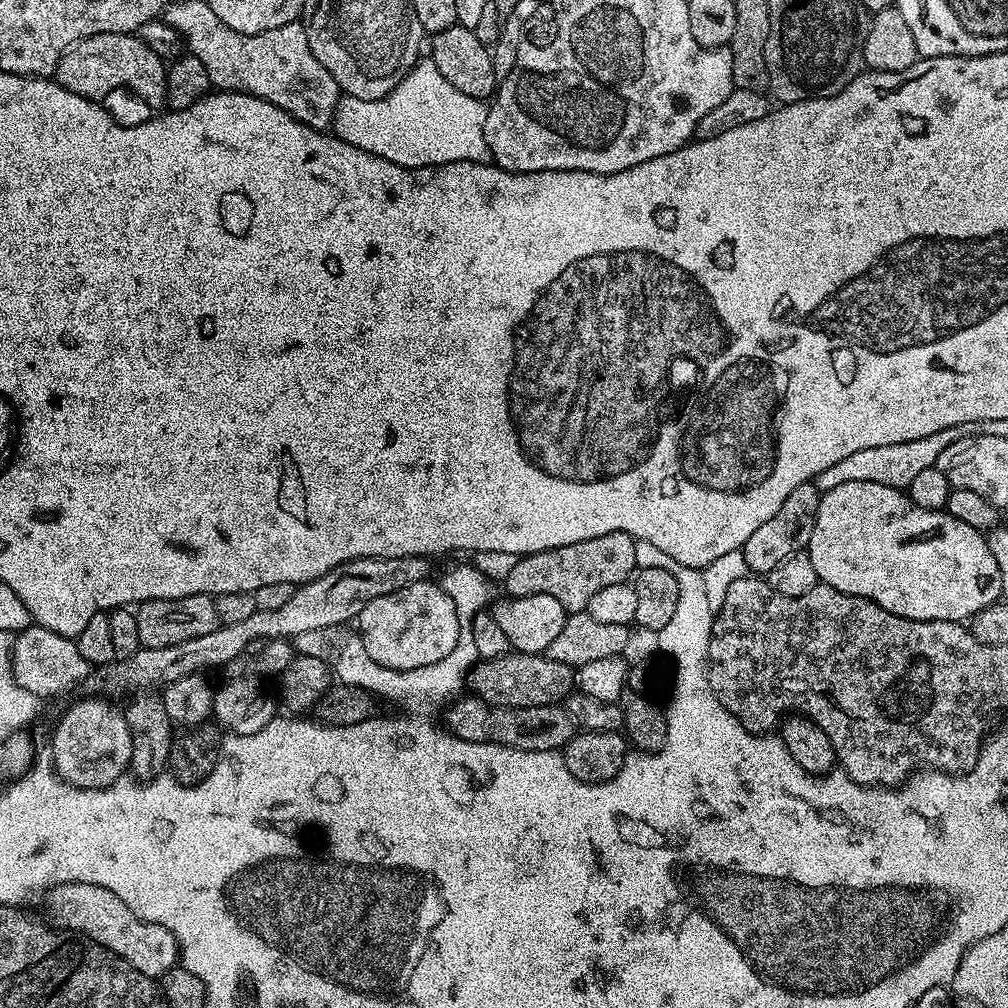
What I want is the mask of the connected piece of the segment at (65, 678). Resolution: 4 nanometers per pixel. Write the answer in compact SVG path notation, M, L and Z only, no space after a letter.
M37 623L15 633L12 642L12 677L18 686L22 686L22 690L30 690L30 694L41 698L60 696L79 684L83 685L89 675L90 665L86 658L82 658L73 637L54 634L54 630L46 630Z

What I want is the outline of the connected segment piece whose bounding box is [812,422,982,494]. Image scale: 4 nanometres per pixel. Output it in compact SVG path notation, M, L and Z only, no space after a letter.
M962 422L957 426L946 427L935 434L927 435L924 439L915 439L913 442L858 450L849 457L842 458L842 461L836 462L829 469L822 470L812 482L822 494L845 482L877 482L878 485L904 490L919 471L935 467L938 455L942 454L942 450L946 450L951 443L974 436L982 436L982 422Z

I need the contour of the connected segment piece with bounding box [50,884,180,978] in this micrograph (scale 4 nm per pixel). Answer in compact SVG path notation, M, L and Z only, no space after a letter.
M58 884L51 889L51 896L51 919L61 929L106 946L106 950L130 962L134 970L153 978L165 976L171 968L177 967L180 948L168 926L138 918L138 914L130 910L128 901L118 898L118 894L110 894L110 890L93 884Z

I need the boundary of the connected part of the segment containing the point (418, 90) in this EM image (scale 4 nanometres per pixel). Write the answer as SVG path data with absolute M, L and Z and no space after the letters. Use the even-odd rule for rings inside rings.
M424 58L381 100L341 95L334 132L340 139L403 168L450 162L482 164L489 159L484 133L487 113L485 101L454 90L454 86L438 74L438 66L434 66L432 59Z

